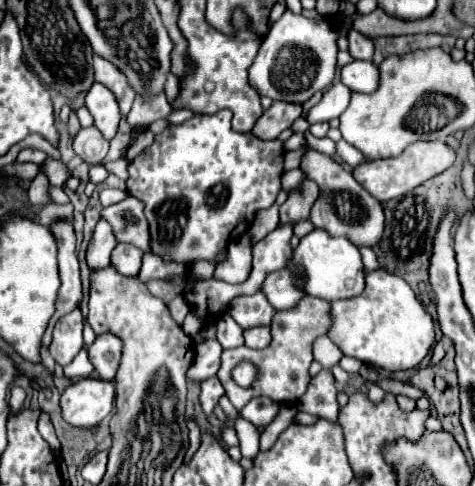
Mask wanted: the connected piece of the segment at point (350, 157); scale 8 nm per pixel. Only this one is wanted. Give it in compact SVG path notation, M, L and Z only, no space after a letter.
M344 139L336 143L336 155L350 167L358 167L358 163L364 161L364 157L360 157L360 153L356 153L356 149L352 149L350 143L344 143Z

